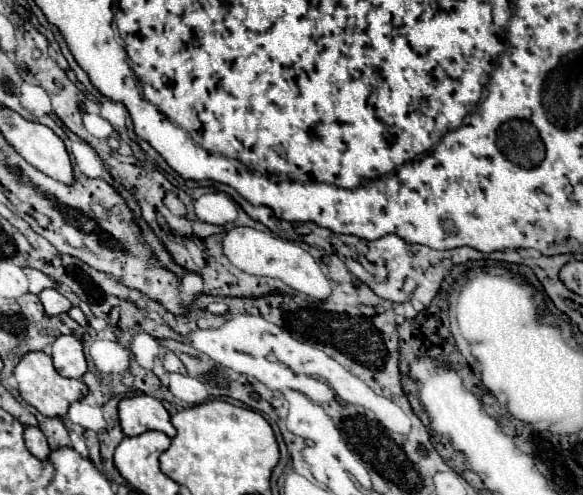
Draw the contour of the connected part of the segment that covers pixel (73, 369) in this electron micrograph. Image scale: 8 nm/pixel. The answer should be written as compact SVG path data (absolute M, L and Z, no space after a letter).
M60 336L52 344L52 360L58 374L66 378L82 378L88 370L82 342L76 336Z

